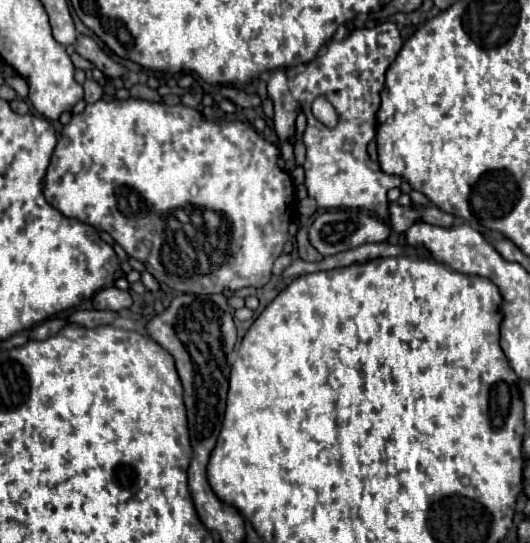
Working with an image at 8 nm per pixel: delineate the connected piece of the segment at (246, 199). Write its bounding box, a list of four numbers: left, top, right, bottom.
[44,98,294,294]

